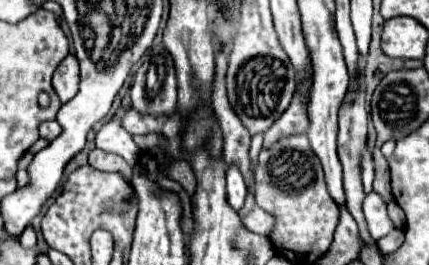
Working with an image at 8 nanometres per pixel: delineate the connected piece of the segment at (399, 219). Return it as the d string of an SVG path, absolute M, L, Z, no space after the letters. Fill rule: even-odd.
M391 202L389 206L387 206L387 214L389 214L389 218L393 220L393 224L397 226L397 228L403 228L403 224L405 224L405 214L401 212L401 208L395 204L395 202Z

